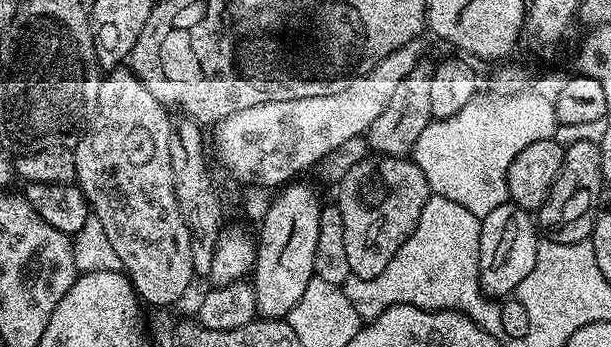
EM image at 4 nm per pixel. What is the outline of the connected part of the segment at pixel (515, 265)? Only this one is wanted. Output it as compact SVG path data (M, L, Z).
M509 202L496 206L488 215L481 217L479 274L481 291L490 298L506 298L514 294L520 282L531 273L536 263L536 248L540 232L531 213L519 204Z

